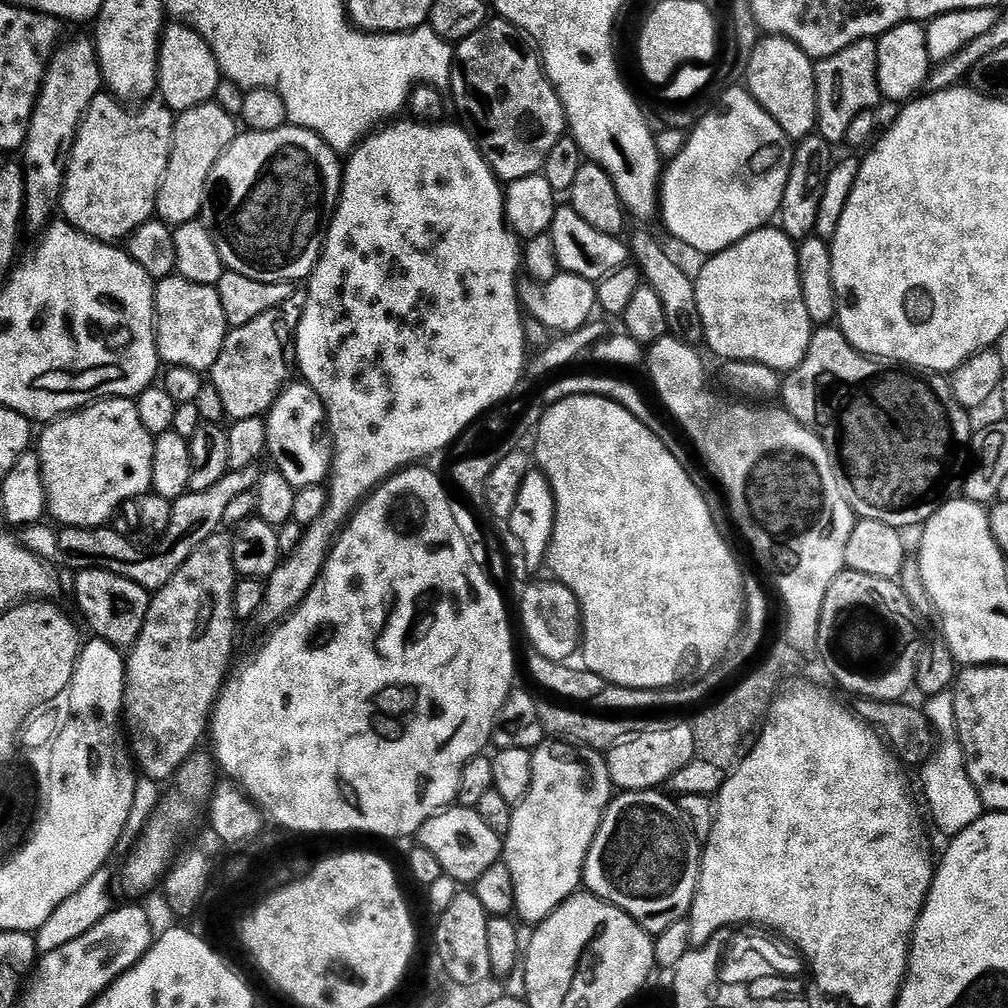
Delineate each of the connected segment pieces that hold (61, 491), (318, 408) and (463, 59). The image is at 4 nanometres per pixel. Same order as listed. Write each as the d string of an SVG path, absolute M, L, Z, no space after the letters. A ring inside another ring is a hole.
M101 398L83 408L76 409L75 412L69 412L63 416L56 417L55 420L43 425L44 433L39 433L38 444L40 440L40 448L38 447L38 455L40 457L40 473L42 474L42 482L44 483L44 499L46 501L46 512L49 517L57 525L66 528L98 528L109 523L108 520L116 512L119 504L135 501L137 498L145 495L152 486L152 441L154 439L152 433L146 430L146 426L142 426L142 418L138 418L138 410L136 409L135 399L132 398Z
M289 382L281 388L273 401L271 408L266 413L264 426L266 428L266 442L268 443L266 452L274 463L275 471L286 478L293 488L299 490L306 486L324 484L327 481L328 473L332 467L332 442L329 433L326 431L326 417L324 415L324 404L318 398L318 394L303 382Z
M492 18L487 24L474 30L470 38L455 45L452 61L451 103L452 100L456 103L461 116L459 119L472 133L480 153L488 160L493 172L504 182L539 173L546 162L546 154L550 154L550 149L554 147L554 142L558 142L566 134L562 102L549 82L548 75L544 73L544 65L533 45L524 43L528 42L520 29L510 21Z

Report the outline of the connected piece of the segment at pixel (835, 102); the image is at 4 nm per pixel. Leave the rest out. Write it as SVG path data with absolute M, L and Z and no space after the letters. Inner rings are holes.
M859 40L846 50L838 50L816 65L816 126L819 135L833 146L843 145L854 118L863 111L873 111L882 97L878 86L878 50L876 40Z

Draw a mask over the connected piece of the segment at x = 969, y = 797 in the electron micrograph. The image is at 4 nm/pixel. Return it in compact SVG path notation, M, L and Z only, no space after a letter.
M952 689L929 696L924 703L926 704L923 704L922 711L927 715L939 738L936 752L922 766L924 792L932 814L933 825L953 836L969 828L977 818L983 815L984 807L977 788L970 782L969 772L966 770L965 752L961 748L956 730Z

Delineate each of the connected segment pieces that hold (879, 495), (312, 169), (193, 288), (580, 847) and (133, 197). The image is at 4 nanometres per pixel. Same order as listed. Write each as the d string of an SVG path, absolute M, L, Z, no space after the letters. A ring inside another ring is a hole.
M820 326L812 333L806 358L783 377L783 407L800 424L819 436L836 463L836 473L853 512L862 520L886 522L907 530L935 514L964 487L974 435L969 409L954 398L951 383L941 373L926 372L873 358L859 352L836 326Z
M285 126L269 132L245 131L243 134L237 135L236 141L218 158L214 170L210 170L208 181L203 192L200 193L201 210L198 219L210 234L210 238L214 238L214 246L218 246L218 254L227 271L246 274L246 278L255 278L258 282L286 282L287 284L297 282L296 280L304 282L312 275L312 267L320 257L328 221L332 219L332 214L336 211L336 202L340 198L341 179L341 157L330 146L326 146L326 142L322 142L322 138L318 138L310 130Z
M173 274L165 278L165 280L159 281L155 285L156 289L156 349L160 355L161 361L168 366L186 366L190 370L204 374L212 369L214 362L218 358L220 353L220 347L224 345L224 339L228 337L229 326L226 322L226 314L222 314L222 302L218 298L218 290L215 286L210 284L199 284L198 282L190 282L184 276L179 274Z
M552 738L532 752L532 765L534 778L530 790L526 798L513 807L510 828L502 837L502 862L510 870L514 882L514 912L529 926L540 924L559 904L576 895L584 878L588 851L604 817L604 809L614 795L607 759L595 748Z
M101 94L90 102L80 120L80 128L68 151L64 170L64 188L60 191L59 211L63 219L80 232L105 242L120 242L131 235L138 226L153 219L156 195L172 149L174 113L167 104L152 98L141 108L127 108L115 95Z

